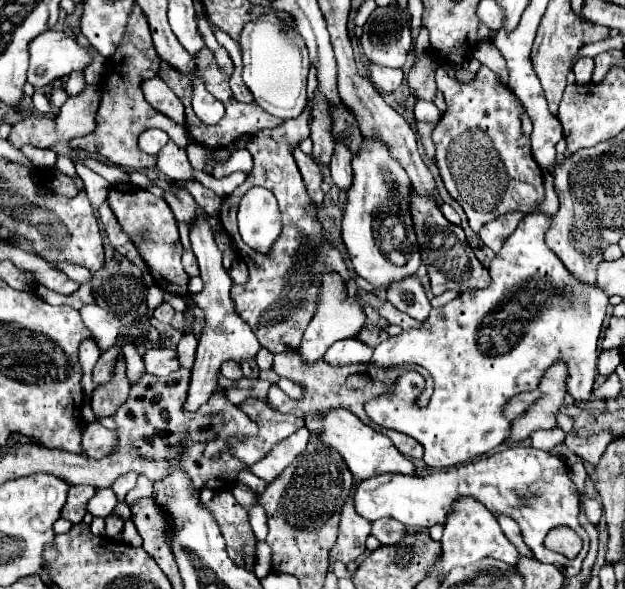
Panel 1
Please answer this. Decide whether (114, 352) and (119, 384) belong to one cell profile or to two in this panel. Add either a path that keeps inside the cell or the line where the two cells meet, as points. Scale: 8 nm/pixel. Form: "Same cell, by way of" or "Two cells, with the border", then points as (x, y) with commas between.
Two cells, with the border (96, 386), (104, 385), (105, 383), (108, 383), (111, 380), (115, 363), (117, 362), (117, 359), (119, 357), (123, 356)

